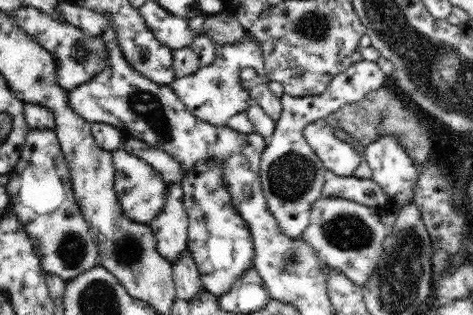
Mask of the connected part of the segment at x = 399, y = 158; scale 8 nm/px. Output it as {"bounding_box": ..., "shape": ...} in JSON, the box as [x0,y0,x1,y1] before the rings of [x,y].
{"bounding_box":[365,135,419,205],"shape":[[[382,135],[365,148],[374,179],[390,201],[405,205],[414,202],[419,168],[392,135]]]}

